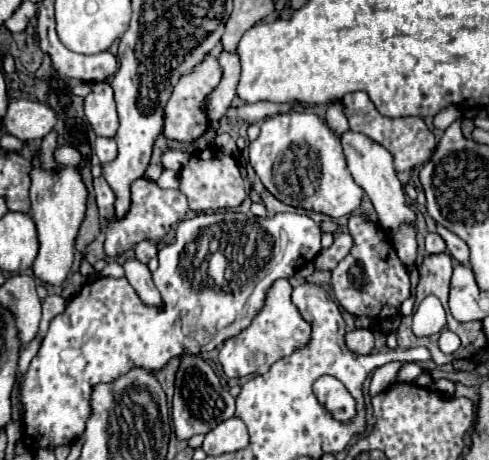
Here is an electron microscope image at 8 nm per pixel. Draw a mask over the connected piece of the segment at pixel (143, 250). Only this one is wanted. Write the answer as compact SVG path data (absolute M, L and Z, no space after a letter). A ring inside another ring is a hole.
M144 240L144 242L136 244L136 258L144 264L148 264L148 260L156 256L156 252L158 252L158 248L156 248L156 242L152 242L152 240Z

